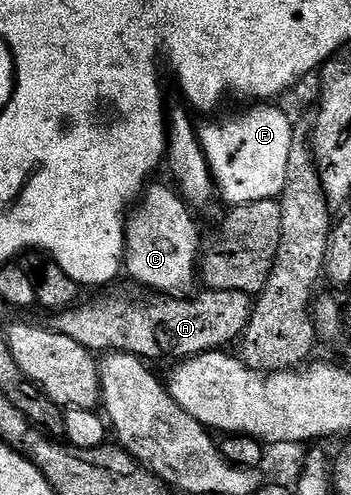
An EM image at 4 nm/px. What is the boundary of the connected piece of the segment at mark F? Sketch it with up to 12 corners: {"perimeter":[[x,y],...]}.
{"perimeter":[[258,103],[199,128],[227,206],[279,198],[294,123]]}

